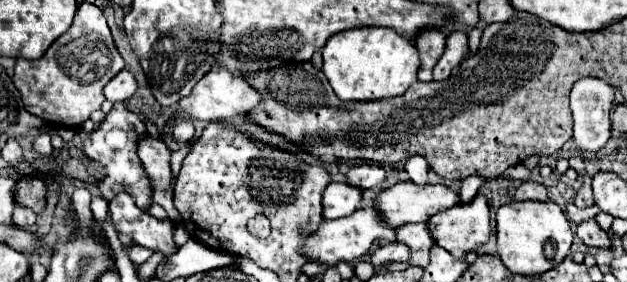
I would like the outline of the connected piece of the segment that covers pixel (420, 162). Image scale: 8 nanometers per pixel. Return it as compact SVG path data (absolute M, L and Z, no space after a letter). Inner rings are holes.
M410 155L410 159L406 161L404 169L406 169L406 173L410 175L410 181L414 181L414 183L418 183L418 185L428 183L430 165L428 165L428 159L426 159L424 155Z

